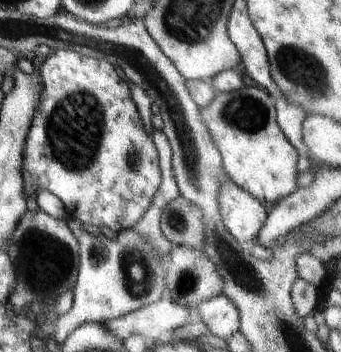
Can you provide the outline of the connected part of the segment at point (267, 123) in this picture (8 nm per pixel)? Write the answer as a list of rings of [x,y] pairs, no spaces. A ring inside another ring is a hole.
[[[244,86],[228,93],[217,91],[210,104],[199,110],[200,119],[222,158],[227,178],[268,207],[299,188],[298,154],[277,124],[275,106],[276,99],[264,89]]]

